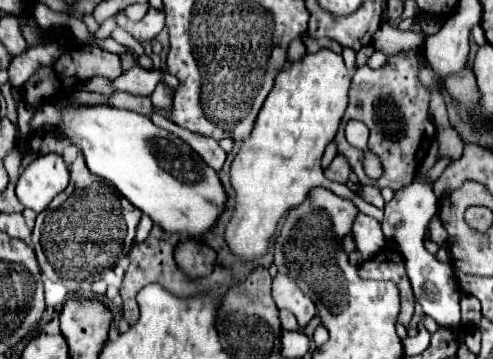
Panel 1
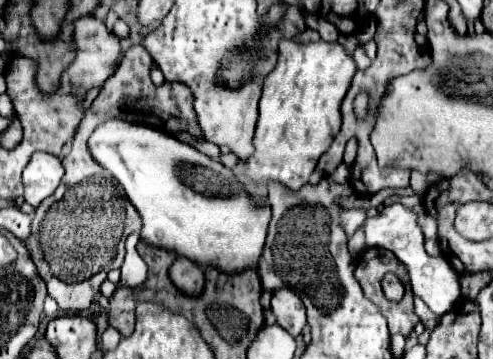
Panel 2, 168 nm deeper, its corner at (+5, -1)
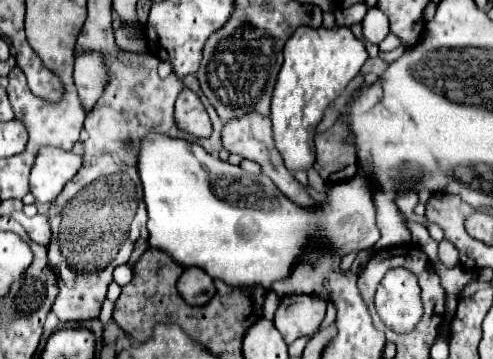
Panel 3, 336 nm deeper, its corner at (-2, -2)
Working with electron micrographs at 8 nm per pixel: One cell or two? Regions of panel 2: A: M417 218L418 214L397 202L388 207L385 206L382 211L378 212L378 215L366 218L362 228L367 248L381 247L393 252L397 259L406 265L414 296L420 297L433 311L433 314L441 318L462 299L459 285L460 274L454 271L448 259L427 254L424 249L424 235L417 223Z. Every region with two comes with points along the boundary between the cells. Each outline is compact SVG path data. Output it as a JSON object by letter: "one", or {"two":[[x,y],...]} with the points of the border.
{"A":"one"}

